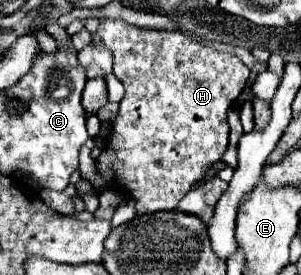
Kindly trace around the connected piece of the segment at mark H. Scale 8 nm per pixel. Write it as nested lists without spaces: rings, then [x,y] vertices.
[[[101,19],[97,35],[105,47],[113,51],[113,73],[125,85],[121,109],[111,121],[113,131],[107,147],[97,159],[97,167],[107,179],[109,189],[119,189],[135,199],[137,213],[171,211],[189,193],[189,189],[203,179],[207,169],[221,161],[227,151],[227,111],[245,89],[249,69],[233,53],[221,53],[211,45],[201,45],[179,31],[153,31],[131,25],[123,19]]]

